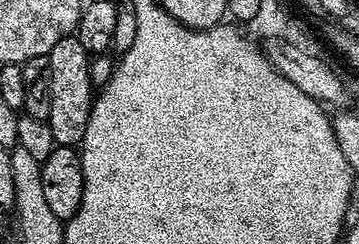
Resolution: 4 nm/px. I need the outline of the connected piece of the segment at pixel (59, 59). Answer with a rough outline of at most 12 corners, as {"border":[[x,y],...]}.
{"border":[[72,34],[48,56],[51,137],[76,148],[95,98],[91,55]]}

